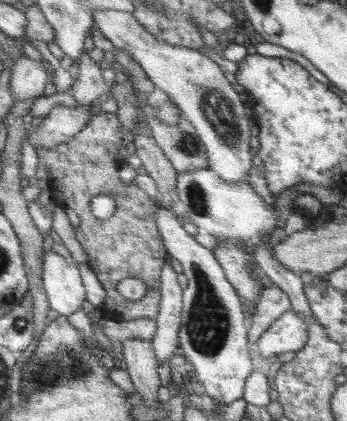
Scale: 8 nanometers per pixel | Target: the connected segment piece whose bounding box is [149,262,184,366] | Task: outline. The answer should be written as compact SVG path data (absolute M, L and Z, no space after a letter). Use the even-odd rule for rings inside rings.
M165 263L161 275L161 304L155 316L157 329L149 341L156 355L156 362L169 362L178 348L179 328L183 311L184 292L176 279L171 264Z

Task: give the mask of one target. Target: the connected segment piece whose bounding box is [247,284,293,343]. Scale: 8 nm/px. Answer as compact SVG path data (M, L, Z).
M272 284L264 288L261 298L254 308L249 309L252 315L252 327L247 332L248 342L256 342L272 324L281 318L293 306L290 296L280 287Z

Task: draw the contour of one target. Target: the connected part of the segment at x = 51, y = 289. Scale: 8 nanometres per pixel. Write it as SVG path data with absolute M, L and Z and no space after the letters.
M50 245L43 249L43 287L47 294L49 307L52 310L56 310L58 314L63 317L68 317L74 312L78 312L81 309L82 302L87 300L86 289L84 288L82 277L80 276L79 266L73 260L67 260L62 258L60 254L54 254L54 250L50 250Z

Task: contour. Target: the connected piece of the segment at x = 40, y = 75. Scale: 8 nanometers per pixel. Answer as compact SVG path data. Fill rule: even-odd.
M22 55L11 69L10 88L14 101L38 98L43 94L51 72L46 69L46 65L42 61L38 60L37 62Z

